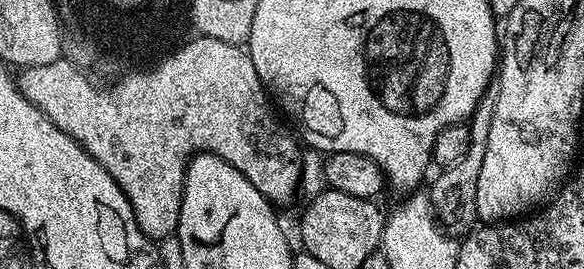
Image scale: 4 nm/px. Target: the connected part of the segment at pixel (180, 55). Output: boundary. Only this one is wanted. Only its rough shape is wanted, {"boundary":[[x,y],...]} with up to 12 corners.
{"boundary":[[194,36],[100,89],[21,69],[32,105],[176,234],[214,153],[281,207],[302,146],[248,52]]}

